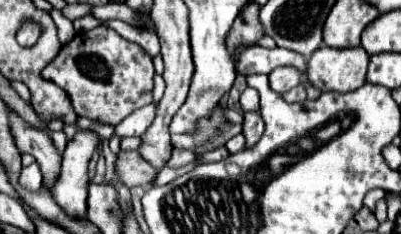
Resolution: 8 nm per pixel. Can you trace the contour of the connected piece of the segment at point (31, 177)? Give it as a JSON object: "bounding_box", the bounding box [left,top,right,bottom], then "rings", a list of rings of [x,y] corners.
{"bounding_box":[20,163,42,191],"rings":[[[36,163],[28,165],[28,167],[22,167],[22,173],[20,173],[20,181],[26,189],[34,191],[34,189],[40,189],[42,187],[42,173],[38,169]]]}

